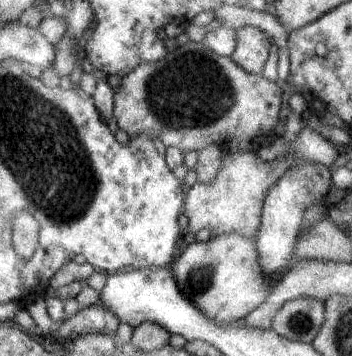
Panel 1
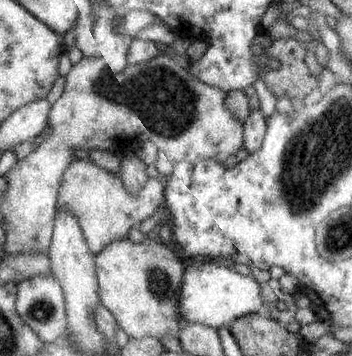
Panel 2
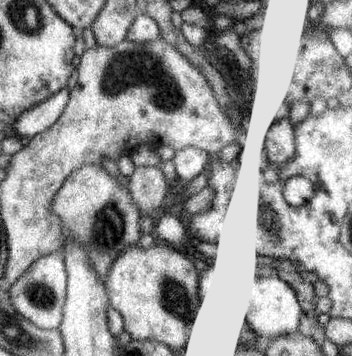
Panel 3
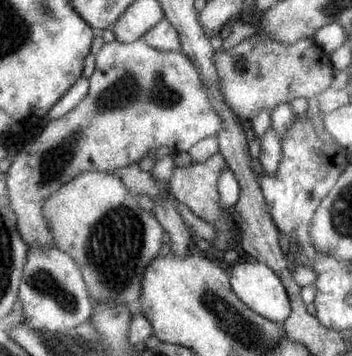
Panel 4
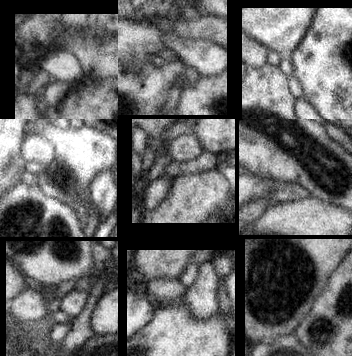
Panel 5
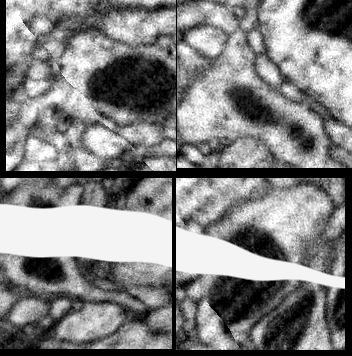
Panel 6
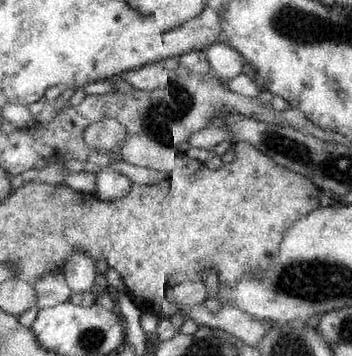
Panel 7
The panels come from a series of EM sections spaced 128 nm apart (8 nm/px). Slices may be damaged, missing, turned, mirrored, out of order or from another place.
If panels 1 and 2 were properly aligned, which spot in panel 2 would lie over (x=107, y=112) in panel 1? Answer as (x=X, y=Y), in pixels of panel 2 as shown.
(x=251, y=121)

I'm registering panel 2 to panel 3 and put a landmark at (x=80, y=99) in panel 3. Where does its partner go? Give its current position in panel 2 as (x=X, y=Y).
(x=67, y=109)

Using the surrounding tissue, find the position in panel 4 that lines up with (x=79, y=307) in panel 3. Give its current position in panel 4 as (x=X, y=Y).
(x=99, y=306)

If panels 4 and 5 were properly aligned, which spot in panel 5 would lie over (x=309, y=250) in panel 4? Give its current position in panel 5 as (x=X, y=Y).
(x=76, y=267)

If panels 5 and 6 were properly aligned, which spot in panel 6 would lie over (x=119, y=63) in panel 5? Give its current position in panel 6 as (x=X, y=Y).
(x=116, y=34)

